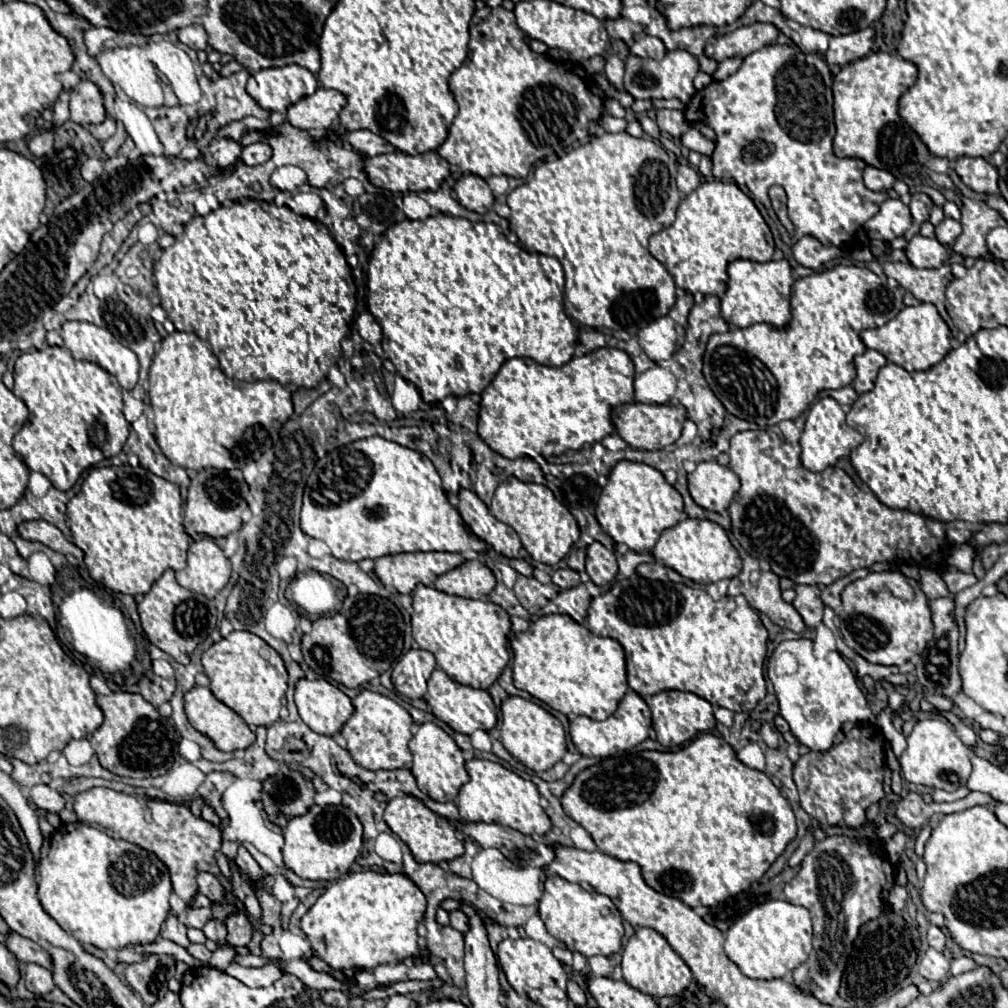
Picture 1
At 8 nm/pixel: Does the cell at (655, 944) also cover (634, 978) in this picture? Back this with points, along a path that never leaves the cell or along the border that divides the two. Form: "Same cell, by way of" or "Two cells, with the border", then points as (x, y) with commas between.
Same cell, by way of (650, 963)

